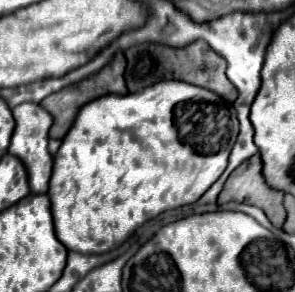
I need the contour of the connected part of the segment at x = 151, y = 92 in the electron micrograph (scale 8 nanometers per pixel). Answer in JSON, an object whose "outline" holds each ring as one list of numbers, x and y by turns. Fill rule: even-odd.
{"outline":[[160,80,134,94,106,94,88,102,54,156,48,196,58,240,80,254,104,254,160,212,194,204,226,170,236,136,238,120,232,106,218,94,182,80]]}

